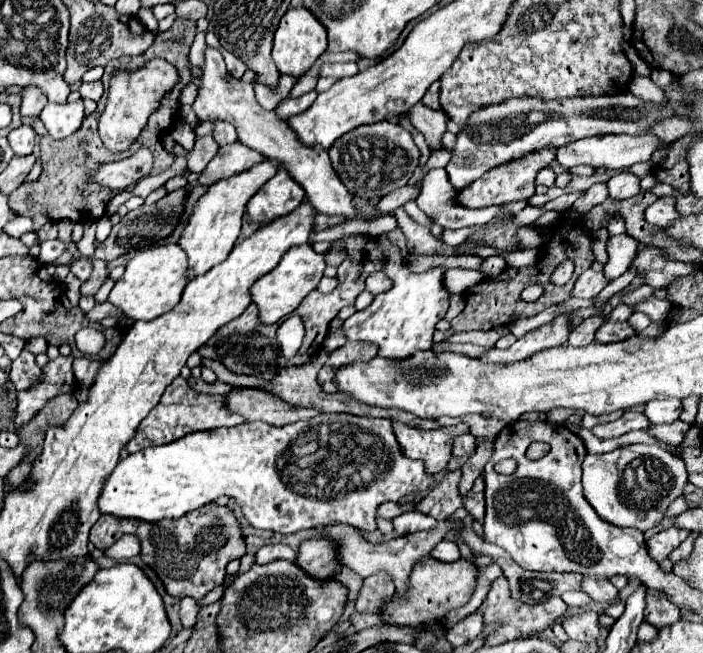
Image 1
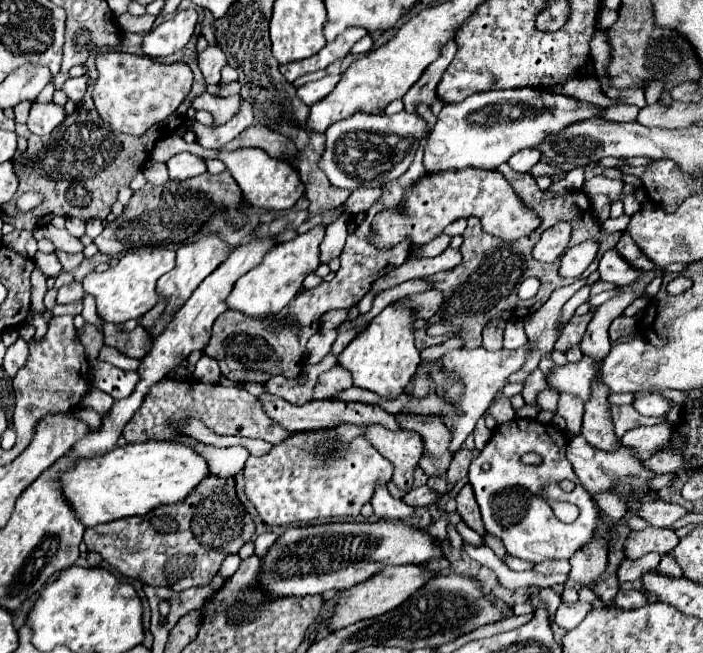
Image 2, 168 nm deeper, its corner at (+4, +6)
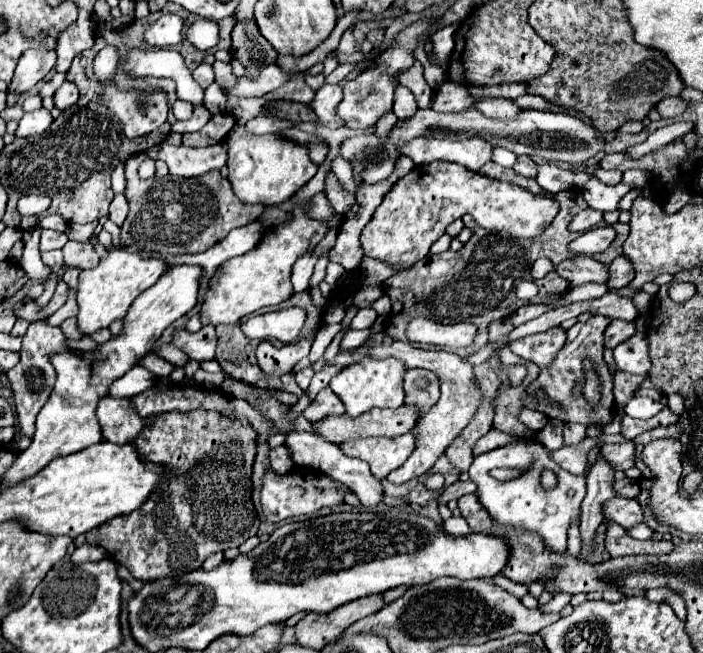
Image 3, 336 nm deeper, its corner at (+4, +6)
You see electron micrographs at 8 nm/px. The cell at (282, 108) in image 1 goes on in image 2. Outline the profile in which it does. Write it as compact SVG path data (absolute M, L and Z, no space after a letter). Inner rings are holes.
M326 76L326 78L322 78L322 80L308 82L308 84L304 84L302 88L298 88L298 96L300 96L300 100L302 100L304 104L312 106L312 104L320 102L322 98L326 98L326 96L334 90L336 84L338 84L338 76Z

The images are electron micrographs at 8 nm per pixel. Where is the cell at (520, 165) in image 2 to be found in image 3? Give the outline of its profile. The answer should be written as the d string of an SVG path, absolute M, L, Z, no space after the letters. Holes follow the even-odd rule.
M494 148L494 154L492 154L492 160L500 166L506 166L506 168L512 168L516 164L516 154L506 150L506 148Z

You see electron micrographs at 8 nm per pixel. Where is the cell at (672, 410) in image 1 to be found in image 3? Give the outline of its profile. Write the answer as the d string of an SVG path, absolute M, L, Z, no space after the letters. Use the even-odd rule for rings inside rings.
M634 396L628 404L626 404L626 414L632 416L632 418L642 418L642 420L648 420L652 418L654 414L658 414L664 406L652 398L646 398L646 396Z

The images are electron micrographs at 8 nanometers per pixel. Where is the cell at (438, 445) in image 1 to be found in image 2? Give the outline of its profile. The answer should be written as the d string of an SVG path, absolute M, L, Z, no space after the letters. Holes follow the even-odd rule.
M366 426L366 440L394 466L392 480L400 490L408 490L412 484L414 468L422 456L422 438L416 432L390 432L382 426Z

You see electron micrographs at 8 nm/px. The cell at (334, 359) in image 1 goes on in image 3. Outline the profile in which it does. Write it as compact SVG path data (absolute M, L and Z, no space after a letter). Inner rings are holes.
M326 386L326 388L322 388L322 392L318 392L314 402L304 410L304 418L308 422L316 422L330 414L344 414L344 412L346 412L346 406L342 404L342 400L338 400L338 396L334 396L330 386Z

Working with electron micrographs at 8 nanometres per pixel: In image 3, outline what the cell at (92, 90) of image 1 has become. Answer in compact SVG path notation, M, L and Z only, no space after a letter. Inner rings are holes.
M64 82L64 84L56 90L56 94L54 94L54 104L56 104L60 110L66 110L66 108L74 106L76 100L78 100L78 88L76 88L76 84L72 84L72 82Z

